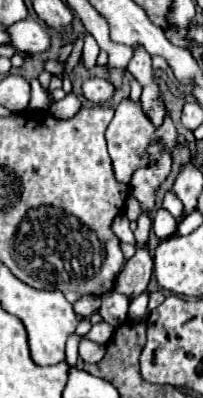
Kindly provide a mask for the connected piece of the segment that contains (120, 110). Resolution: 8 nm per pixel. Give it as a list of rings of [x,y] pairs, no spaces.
[[[124,99],[116,107],[116,115],[106,129],[106,141],[108,141],[108,153],[112,157],[114,177],[120,183],[128,183],[128,179],[132,177],[132,171],[136,171],[136,167],[144,167],[144,147],[148,147],[148,139],[154,139],[154,137],[164,139],[164,145],[168,149],[172,149],[176,145],[176,127],[174,127],[170,115],[166,113],[164,125],[156,129],[156,127],[152,127],[152,123],[148,123],[148,119],[144,119],[144,113],[140,111],[140,103],[132,103],[130,99]]]

